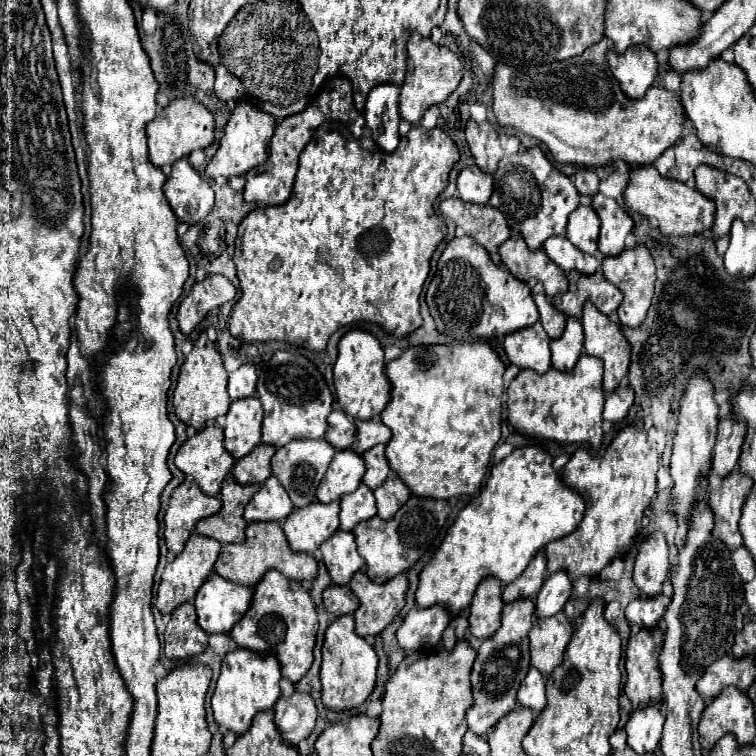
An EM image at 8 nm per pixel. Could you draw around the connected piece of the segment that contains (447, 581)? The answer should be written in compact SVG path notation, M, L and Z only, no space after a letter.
M544 447L514 449L504 461L492 467L486 485L458 513L438 551L420 571L416 589L420 609L412 609L396 631L402 651L418 651L424 643L438 645L450 623L450 615L456 617L470 605L484 577L512 583L544 545L570 535L580 525L584 509L582 497L562 485L560 475L552 469L552 457Z

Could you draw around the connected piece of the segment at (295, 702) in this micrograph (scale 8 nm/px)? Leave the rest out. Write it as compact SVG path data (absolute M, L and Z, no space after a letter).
M296 691L290 697L280 697L274 705L276 713L276 727L282 733L284 741L296 745L298 741L306 739L314 725L316 725L316 705L308 693Z

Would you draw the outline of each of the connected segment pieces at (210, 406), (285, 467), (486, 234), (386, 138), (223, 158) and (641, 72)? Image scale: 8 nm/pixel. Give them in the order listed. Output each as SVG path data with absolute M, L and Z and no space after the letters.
M200 333L200 337L194 341L192 351L186 355L184 365L180 367L178 385L174 389L174 409L178 419L200 431L208 419L224 417L230 407L226 383L228 383L228 373L222 365L220 353L216 351L214 343L206 337L206 333Z
M324 439L292 441L274 453L272 475L276 475L280 479L286 493L290 495L294 507L304 507L304 505L316 501L316 487L320 485L334 453L336 453L336 449L332 449L332 445L328 445L328 441L324 441Z
M450 197L440 201L440 213L452 219L468 237L484 245L496 265L500 261L500 245L510 237L510 227L504 221L504 215L492 205L472 205L460 201L458 197Z
M392 83L378 85L370 91L364 107L364 119L368 129L372 131L372 139L386 153L392 153L400 143L398 95L400 95L398 85L392 85Z
M240 101L230 117L230 121L226 123L224 129L224 137L220 141L220 147L216 151L216 155L212 157L212 161L206 165L206 177L214 179L214 177L234 177L234 175L246 175L252 167L262 165L268 159L268 145L272 141L272 133L274 133L276 121L272 115Z
M644 45L630 47L626 53L616 53L610 49L608 65L624 93L632 99L644 97L648 87L652 87L658 77L656 53Z

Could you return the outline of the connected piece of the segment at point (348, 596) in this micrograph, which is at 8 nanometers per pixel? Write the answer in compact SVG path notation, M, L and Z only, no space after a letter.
M330 585L322 593L324 607L328 613L334 617L354 613L358 609L358 597L352 593L350 587L340 587L340 585Z

